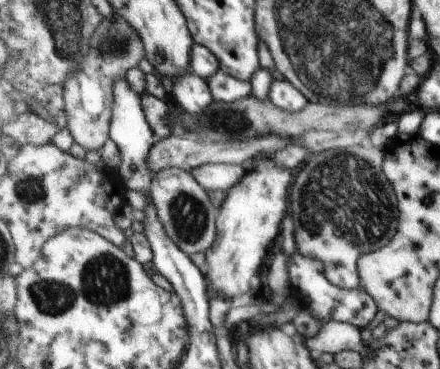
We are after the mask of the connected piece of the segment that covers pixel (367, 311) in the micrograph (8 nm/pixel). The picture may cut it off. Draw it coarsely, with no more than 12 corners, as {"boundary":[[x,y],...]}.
{"boundary":[[297,250],[290,297],[323,324],[362,329],[378,314],[363,287],[335,287],[326,264]]}

